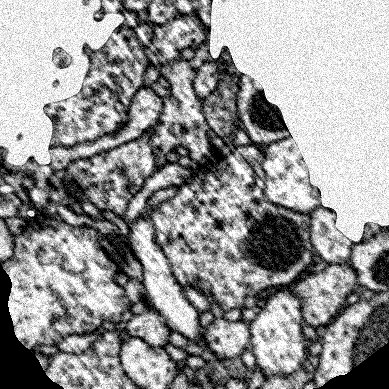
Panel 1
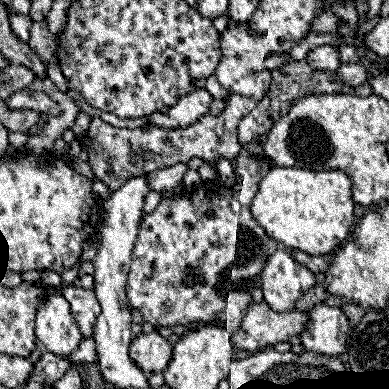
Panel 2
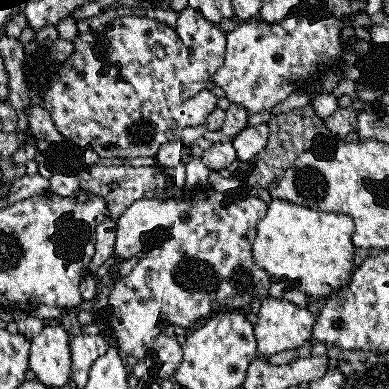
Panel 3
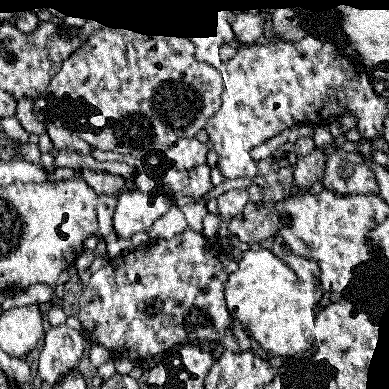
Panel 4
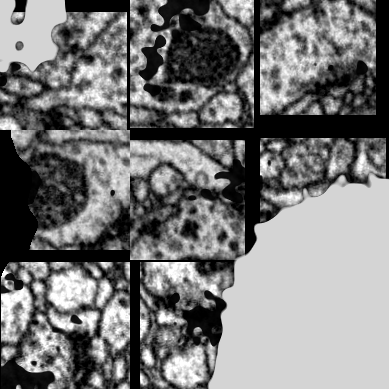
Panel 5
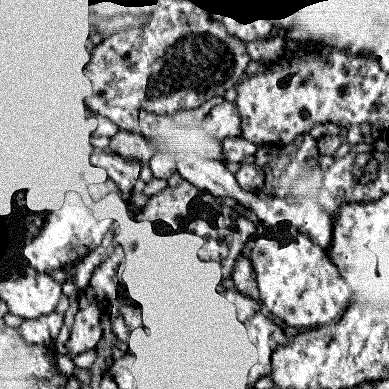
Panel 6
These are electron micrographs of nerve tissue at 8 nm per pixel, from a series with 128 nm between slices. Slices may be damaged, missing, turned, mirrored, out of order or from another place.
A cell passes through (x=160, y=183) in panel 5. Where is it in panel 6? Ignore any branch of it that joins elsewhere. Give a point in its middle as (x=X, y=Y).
(x=163, y=166)

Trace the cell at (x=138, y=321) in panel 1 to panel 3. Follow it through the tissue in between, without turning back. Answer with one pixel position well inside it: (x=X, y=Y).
(x=85, y=350)

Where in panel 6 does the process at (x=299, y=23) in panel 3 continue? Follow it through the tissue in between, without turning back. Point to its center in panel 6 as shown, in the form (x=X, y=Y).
(x=293, y=97)

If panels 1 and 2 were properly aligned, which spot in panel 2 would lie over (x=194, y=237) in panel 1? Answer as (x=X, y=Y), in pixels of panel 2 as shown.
(x=164, y=247)

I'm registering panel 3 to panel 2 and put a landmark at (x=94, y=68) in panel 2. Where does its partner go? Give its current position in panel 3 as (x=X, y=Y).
(x=89, y=108)

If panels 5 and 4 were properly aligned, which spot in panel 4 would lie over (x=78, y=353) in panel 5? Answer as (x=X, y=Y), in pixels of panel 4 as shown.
(x=21, y=382)

